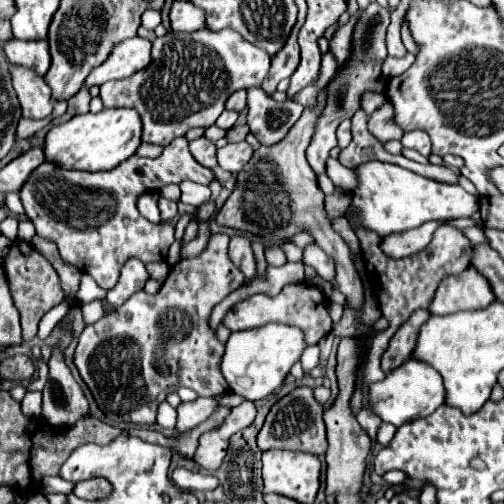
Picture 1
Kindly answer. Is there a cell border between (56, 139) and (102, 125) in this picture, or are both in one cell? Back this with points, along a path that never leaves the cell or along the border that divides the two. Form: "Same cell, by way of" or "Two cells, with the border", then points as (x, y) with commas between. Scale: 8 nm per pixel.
Same cell, by way of (102, 127)

